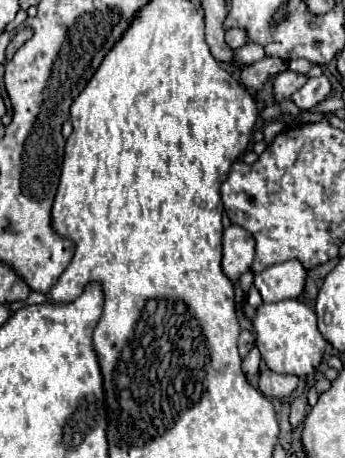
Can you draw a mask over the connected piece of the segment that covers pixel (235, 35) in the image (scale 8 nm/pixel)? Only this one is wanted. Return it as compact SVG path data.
M231 28L225 32L225 42L229 42L229 48L231 50L237 50L239 46L245 44L245 30L239 30L239 28Z

